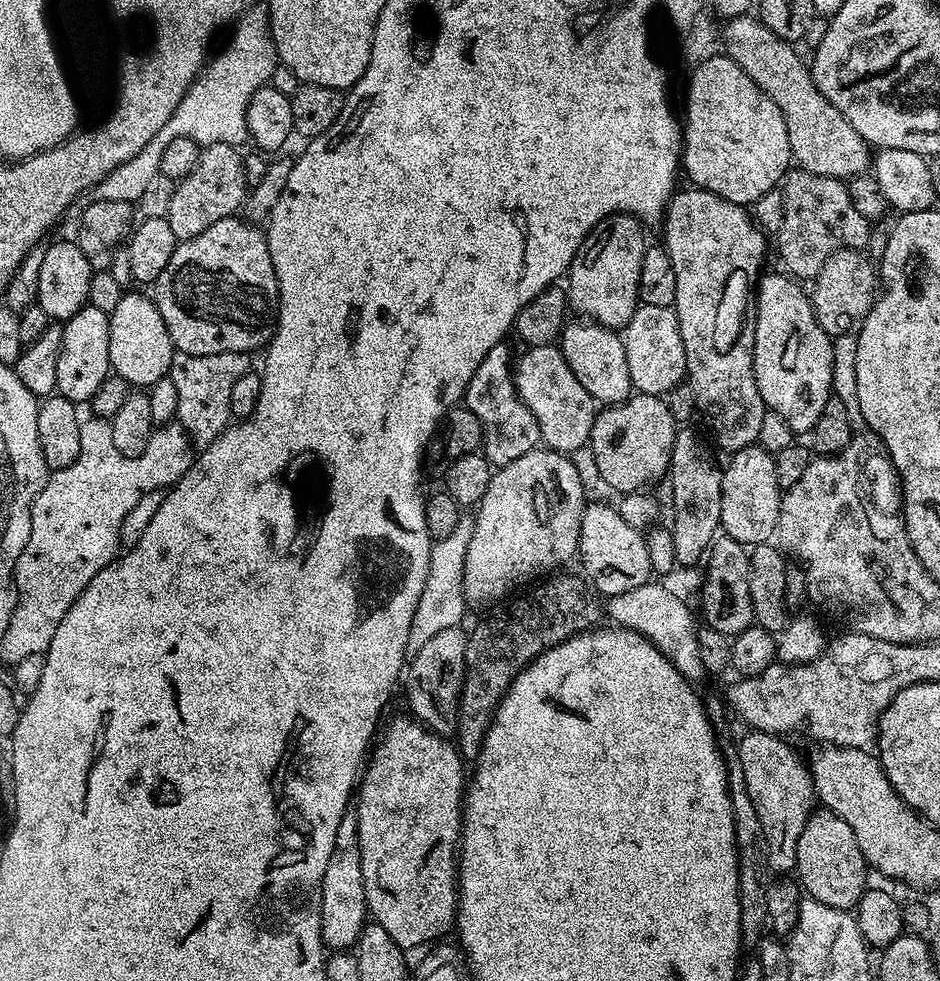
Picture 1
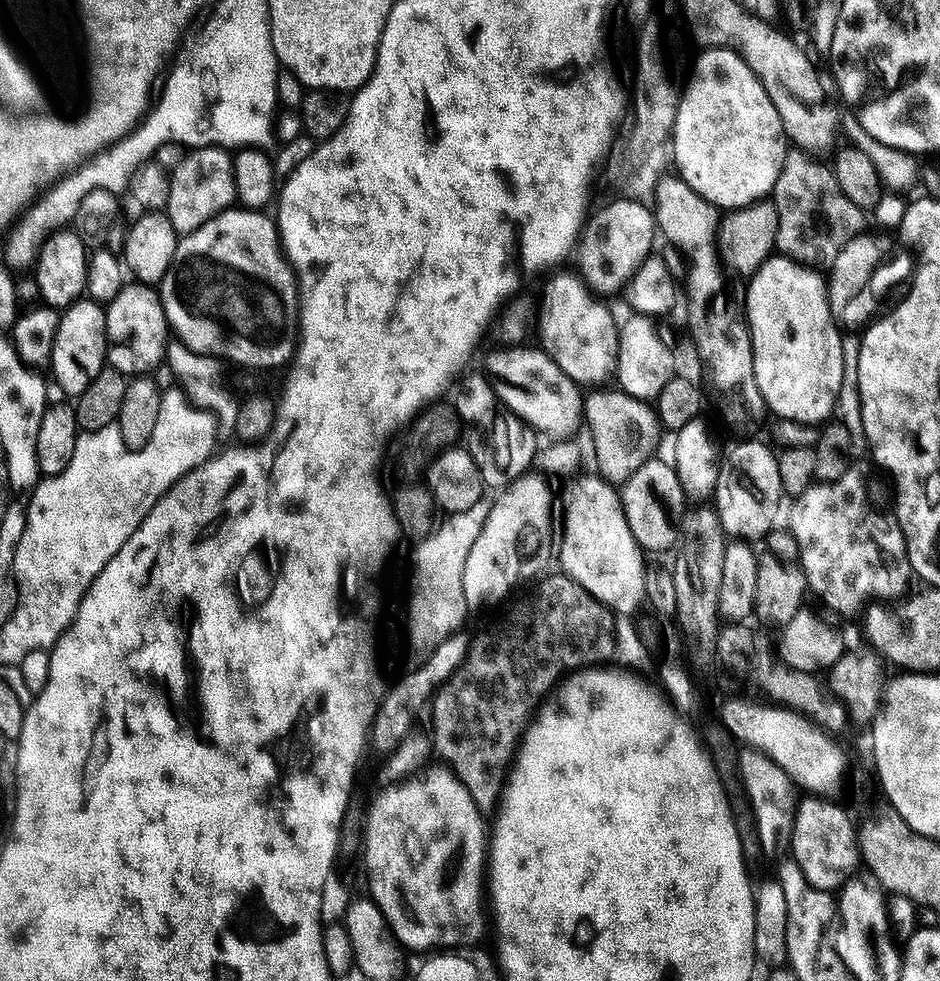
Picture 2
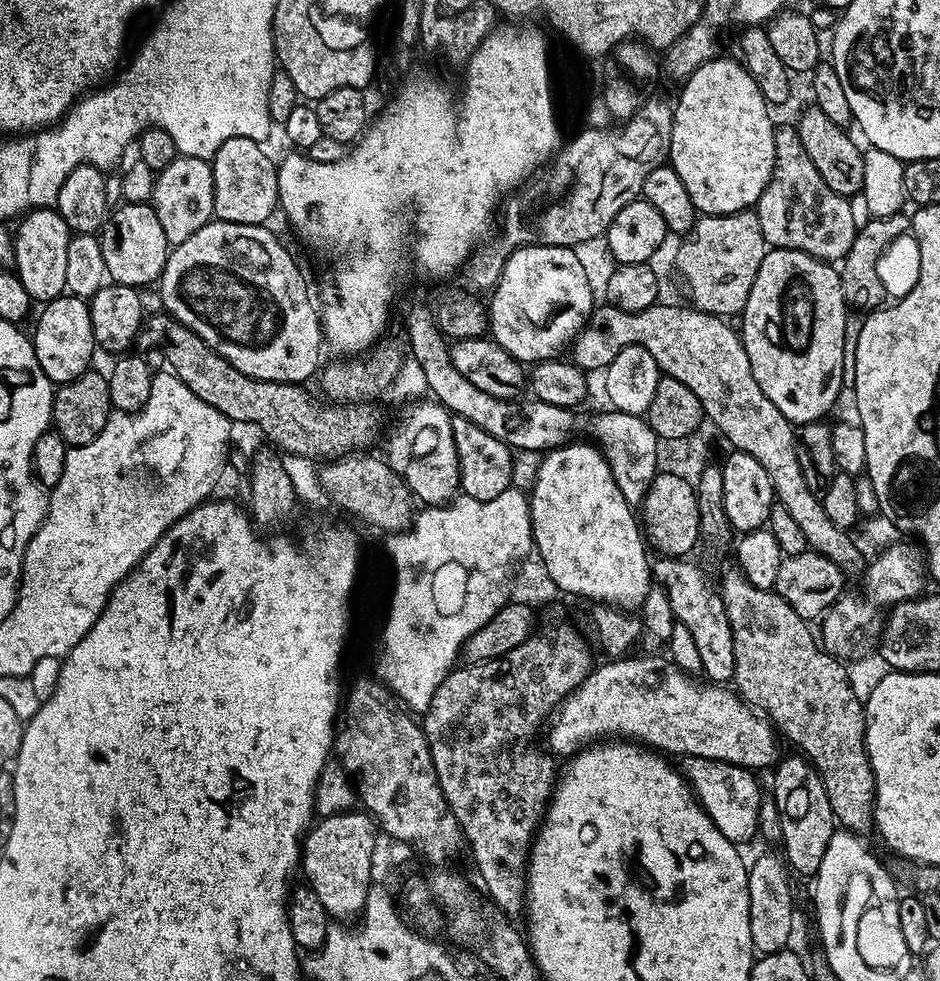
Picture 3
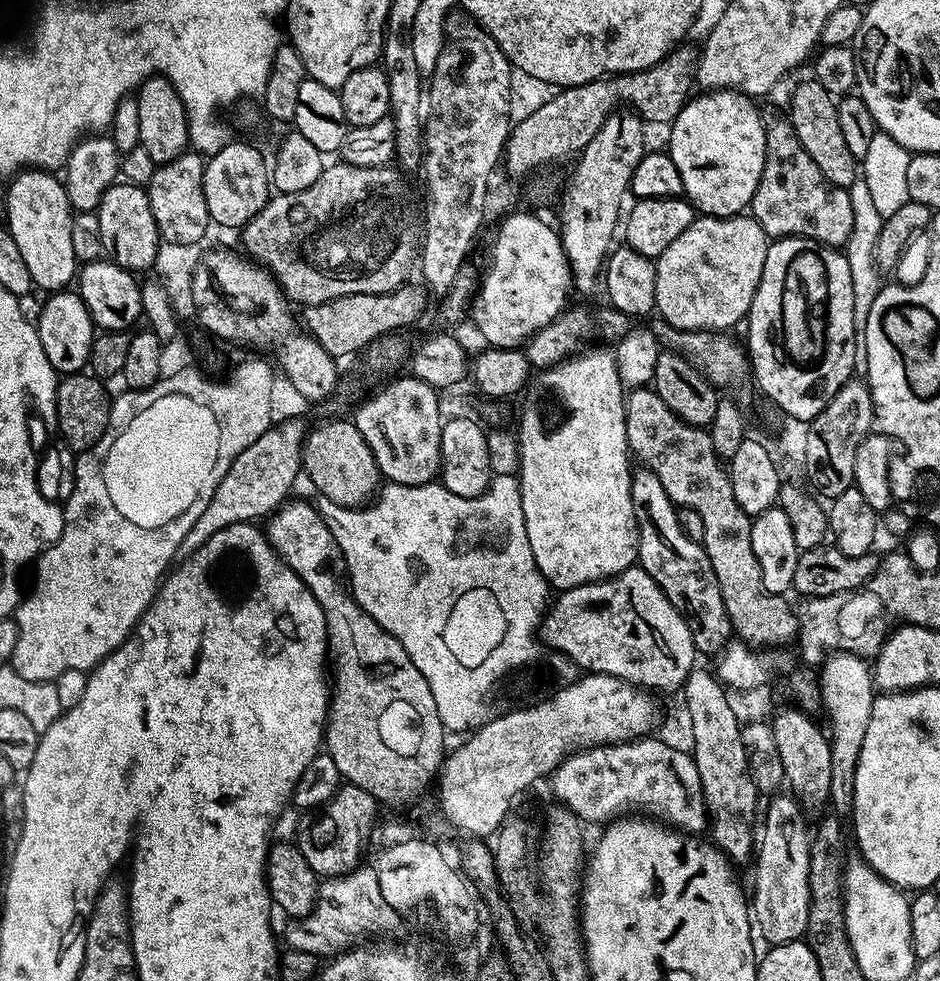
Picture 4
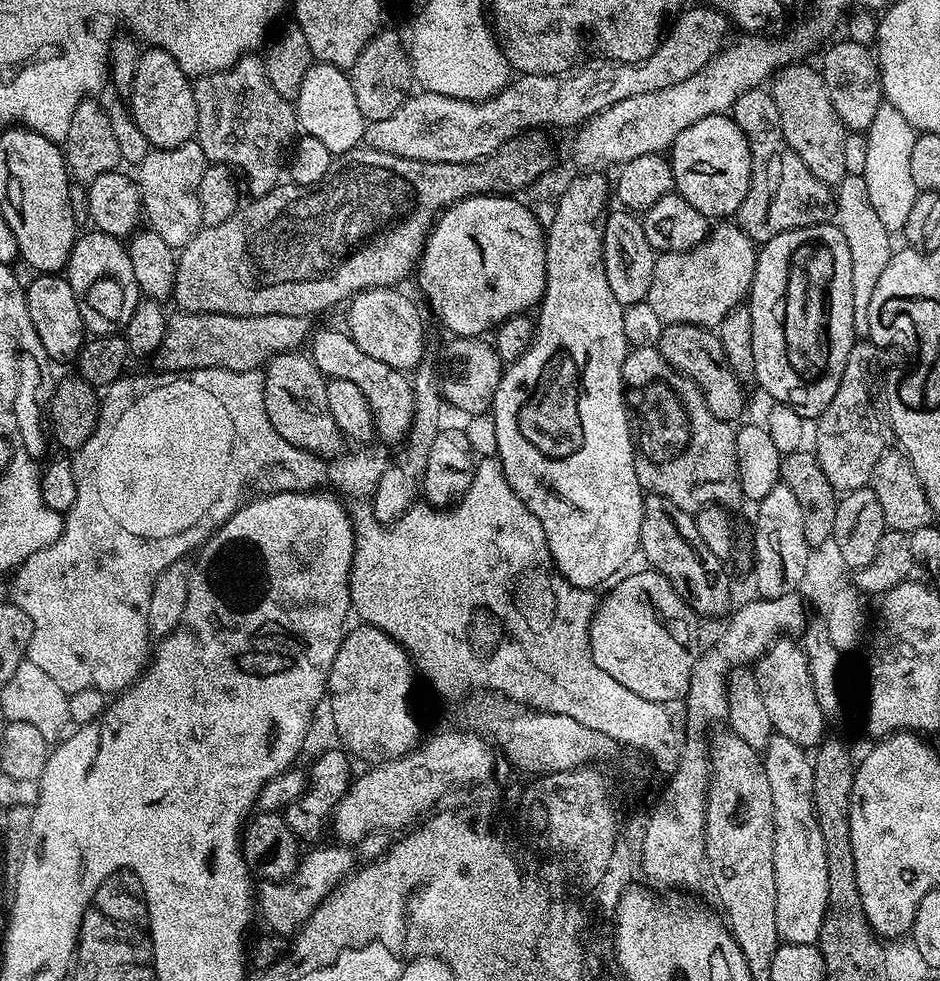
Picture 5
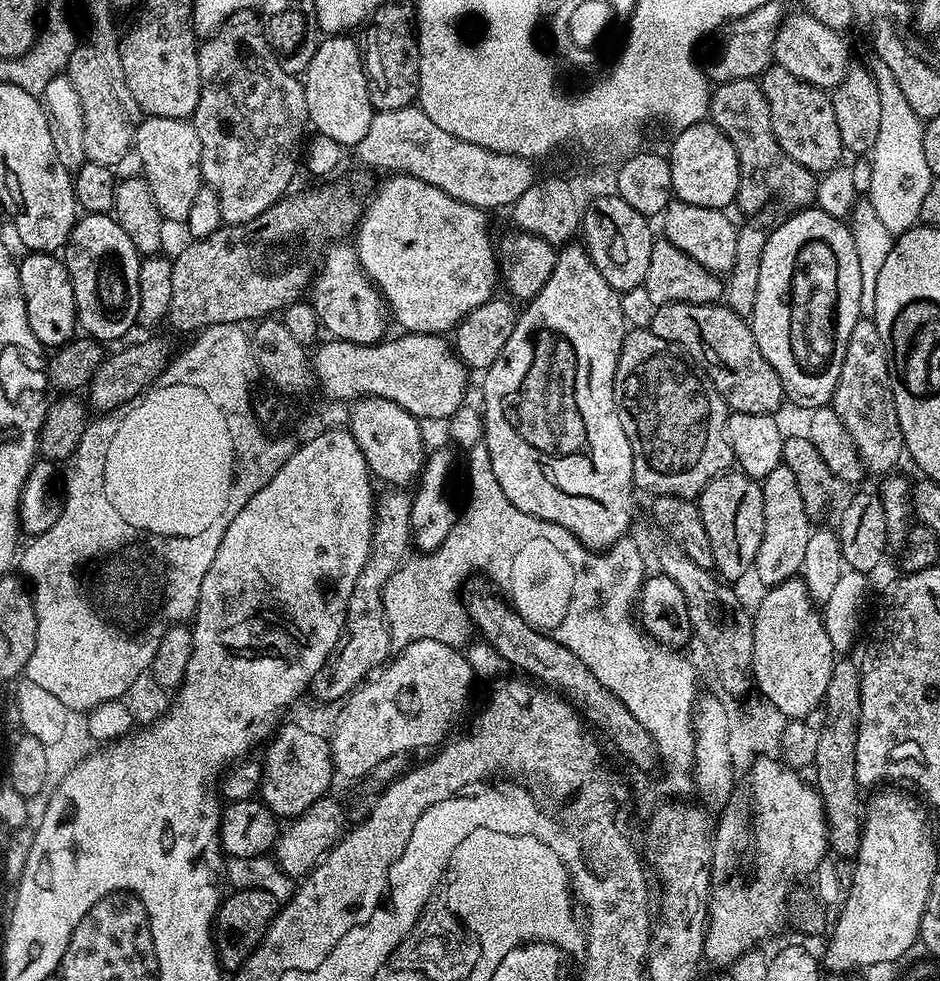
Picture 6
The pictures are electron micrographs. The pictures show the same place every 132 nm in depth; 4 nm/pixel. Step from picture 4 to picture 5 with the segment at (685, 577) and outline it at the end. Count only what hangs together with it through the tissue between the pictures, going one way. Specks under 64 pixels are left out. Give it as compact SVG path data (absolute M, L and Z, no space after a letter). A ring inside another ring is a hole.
M655 494L645 495L644 509L642 510L642 530L640 531L639 551L649 560L651 567L670 581L676 593L681 596L688 607L697 617L718 616L729 609L728 604L728 576L724 573L725 565L714 554L710 554L710 546L698 538L698 526L693 513L683 512L674 502Z

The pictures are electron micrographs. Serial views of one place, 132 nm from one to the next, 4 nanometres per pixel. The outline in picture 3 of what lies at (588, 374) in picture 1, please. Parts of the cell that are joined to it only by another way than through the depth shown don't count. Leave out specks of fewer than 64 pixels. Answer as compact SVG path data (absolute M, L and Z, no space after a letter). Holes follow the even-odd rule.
M525 244L516 248L504 263L504 271L496 283L490 299L490 336L498 346L521 362L539 362L559 357L560 352L576 339L580 329L592 314L592 284L588 272L580 261L576 248L563 248L549 244Z

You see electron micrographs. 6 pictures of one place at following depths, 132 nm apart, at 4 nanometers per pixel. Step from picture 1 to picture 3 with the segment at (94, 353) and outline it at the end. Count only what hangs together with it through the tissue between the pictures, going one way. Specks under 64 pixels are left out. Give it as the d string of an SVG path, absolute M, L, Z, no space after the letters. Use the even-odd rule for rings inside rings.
M65 294L57 300L47 301L43 305L40 317L36 320L36 333L31 333L30 339L38 362L50 378L53 385L68 384L82 373L89 371L92 351L97 351L98 345L94 338L92 325L92 309L87 299Z

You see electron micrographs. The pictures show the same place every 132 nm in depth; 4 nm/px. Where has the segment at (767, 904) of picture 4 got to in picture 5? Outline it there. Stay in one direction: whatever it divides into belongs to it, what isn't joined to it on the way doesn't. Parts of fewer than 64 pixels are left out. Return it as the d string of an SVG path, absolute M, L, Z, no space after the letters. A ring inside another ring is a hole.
M773 734L769 738L768 745L762 751L762 759L766 768L767 780L770 781L770 787L773 790L773 820L774 820L774 838L773 838L773 864L774 864L774 881L777 897L775 899L775 921L777 922L777 934L779 939L786 944L816 944L820 938L822 930L822 918L826 914L828 905L828 895L830 894L830 877L826 871L826 846L822 842L822 830L818 826L816 817L816 807L812 799L814 798L814 766L812 765L813 757L809 749L803 748L798 742L790 742L790 738Z

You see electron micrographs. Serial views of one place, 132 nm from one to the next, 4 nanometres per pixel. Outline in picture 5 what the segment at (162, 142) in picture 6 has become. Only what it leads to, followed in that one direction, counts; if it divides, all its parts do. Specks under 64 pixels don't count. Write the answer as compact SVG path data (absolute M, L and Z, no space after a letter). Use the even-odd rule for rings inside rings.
M190 139L182 146L173 148L152 148L142 158L134 179L140 186L140 207L147 227L157 232L174 250L187 246L200 233L202 227L202 206L198 202L198 185L209 161L196 139Z

